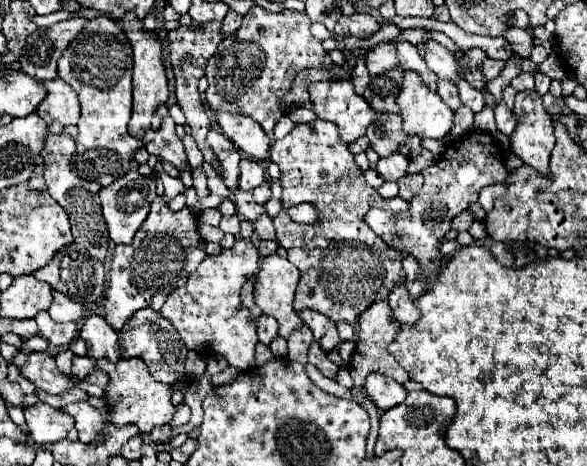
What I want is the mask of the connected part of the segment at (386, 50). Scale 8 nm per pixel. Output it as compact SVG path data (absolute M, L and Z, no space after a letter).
M380 43L376 45L368 57L366 57L366 65L368 65L368 71L370 75L382 75L394 67L398 67L398 53L396 53L396 47L394 45L388 45L388 43Z

